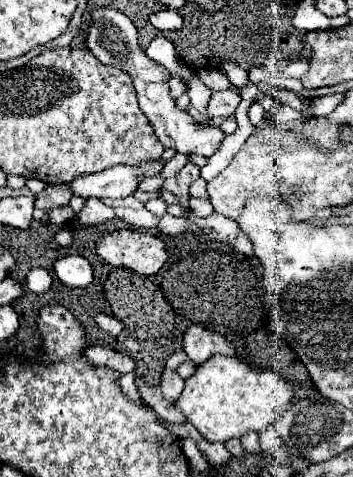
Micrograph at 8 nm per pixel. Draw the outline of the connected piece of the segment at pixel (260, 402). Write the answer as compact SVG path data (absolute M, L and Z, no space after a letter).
M212 356L204 366L198 366L196 374L186 380L186 388L176 402L188 422L210 442L226 442L240 438L246 432L264 432L292 406L294 388L274 370L252 370L236 356Z

